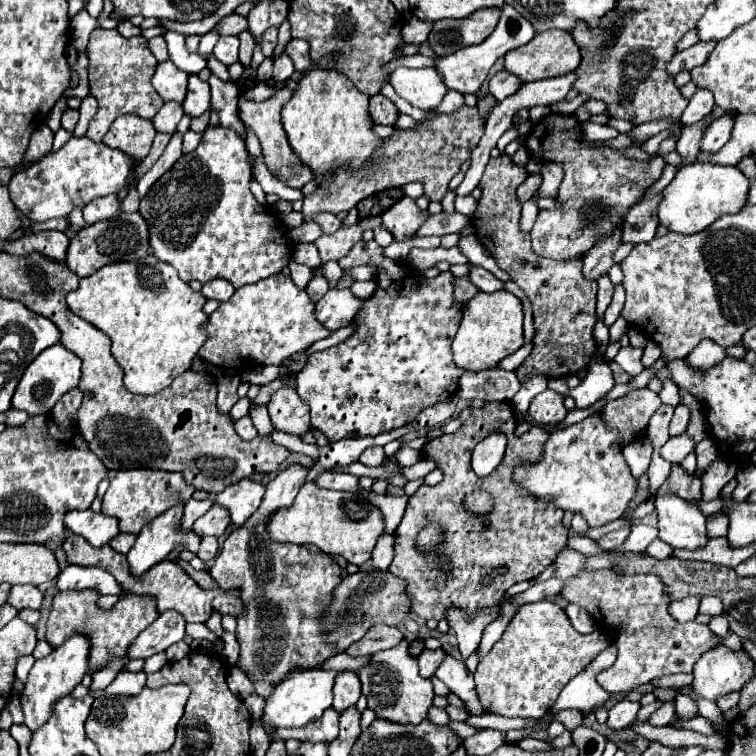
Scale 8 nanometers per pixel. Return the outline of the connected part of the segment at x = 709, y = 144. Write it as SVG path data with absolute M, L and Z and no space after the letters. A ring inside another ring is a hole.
M727 113L725 117L721 117L713 125L709 125L709 129L705 131L705 135L703 135L701 143L699 143L699 151L701 153L717 153L729 141L733 121L735 121L735 115Z

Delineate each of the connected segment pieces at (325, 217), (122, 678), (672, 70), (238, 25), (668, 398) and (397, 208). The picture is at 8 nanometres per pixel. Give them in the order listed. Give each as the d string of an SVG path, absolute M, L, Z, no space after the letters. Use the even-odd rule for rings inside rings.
M319 213L315 217L315 221L321 225L323 233L327 233L327 235L329 233L335 233L341 227L341 219L337 215L333 215L333 213Z
M121 671L117 675L117 679L105 687L99 693L91 693L91 697L99 697L99 695L107 695L107 693L119 693L119 695L137 695L141 689L145 687L145 673L129 673L129 671Z
M715 41L711 43L695 43L693 47L685 49L685 51L679 51L673 55L671 63L667 65L667 73L669 75L675 75L679 71L691 71L693 67L699 67L701 63L707 61L707 57L711 55L711 51L715 49Z
M227 15L221 19L221 23L215 27L221 35L239 35L241 31L247 29L247 19L241 15Z
M662 379L663 389L658 394L664 404L676 407L680 402L678 387L670 379Z
M403 197L393 207L389 207L381 217L383 217L383 227L393 235L395 241L407 241L427 221L429 213L421 211L415 205L415 199Z

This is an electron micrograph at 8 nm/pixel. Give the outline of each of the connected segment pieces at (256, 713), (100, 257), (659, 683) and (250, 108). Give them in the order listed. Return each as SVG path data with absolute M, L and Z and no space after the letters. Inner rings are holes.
M251 694L243 700L243 703L252 718L260 718L263 715L266 700L257 694Z
M139 211L135 213L119 213L119 217L111 217L107 221L99 221L95 225L89 225L81 229L75 239L71 239L69 245L69 257L67 267L75 271L79 277L89 277L97 269L109 265L109 263L123 263L123 261L135 261L141 257L147 257L151 253L149 247L149 229L145 219Z
M674 674L670 676L663 676L651 681L654 687L668 688L668 687L682 687L692 685L694 680L693 674Z
M284 87L277 90L277 93L271 99L263 101L263 103L253 103L253 101L241 99L239 101L239 117L247 127L251 127L257 133L257 137L261 141L265 165L269 167L273 177L277 177L281 183L285 183L285 185L289 185L293 189L303 189L303 185L313 179L313 173L309 173L309 169L305 169L305 165L301 165L301 161L297 161L293 157L293 153L291 153L293 149L289 149L285 129L281 125L281 109L291 97L293 97L293 91L289 91L288 88Z

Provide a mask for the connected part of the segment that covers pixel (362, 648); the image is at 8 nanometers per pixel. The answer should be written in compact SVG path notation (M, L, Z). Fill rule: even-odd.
M375 625L373 629L369 629L369 633L353 643L347 653L349 655L373 655L385 649L391 649L395 645L399 645L405 639L405 635L397 629L397 627L389 627L389 625Z

